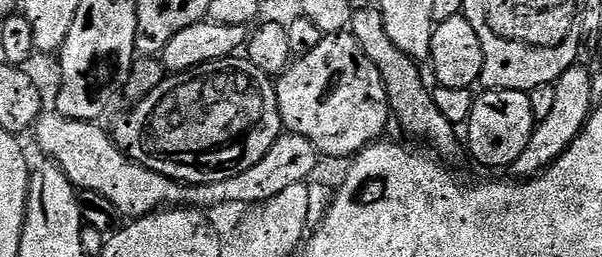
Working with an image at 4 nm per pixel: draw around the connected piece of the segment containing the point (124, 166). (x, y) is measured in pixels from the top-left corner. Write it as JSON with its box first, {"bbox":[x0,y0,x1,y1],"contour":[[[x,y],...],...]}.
{"bbox":[32,109,320,220],"contour":[[[46,109],[43,110],[38,122],[34,124],[32,135],[38,138],[39,149],[50,158],[47,160],[53,161],[70,178],[70,182],[74,184],[78,191],[91,191],[92,193],[100,193],[102,197],[108,197],[110,201],[115,203],[116,209],[120,209],[122,216],[129,217],[131,220],[143,219],[145,215],[169,208],[171,205],[190,204],[198,209],[211,209],[210,207],[218,207],[221,203],[257,205],[276,197],[276,193],[288,189],[288,185],[306,183],[311,178],[309,175],[317,169],[318,159],[320,160],[318,147],[312,141],[308,141],[308,137],[300,137],[300,133],[295,131],[286,131],[274,142],[272,149],[268,149],[268,153],[264,153],[264,157],[260,161],[256,161],[256,165],[252,165],[252,169],[244,169],[244,173],[236,173],[236,177],[224,181],[196,183],[186,186],[177,179],[164,177],[160,173],[156,173],[131,159],[114,142],[113,134],[109,130],[105,131],[104,128],[98,126],[102,125],[89,119],[66,119],[58,110]]]}

